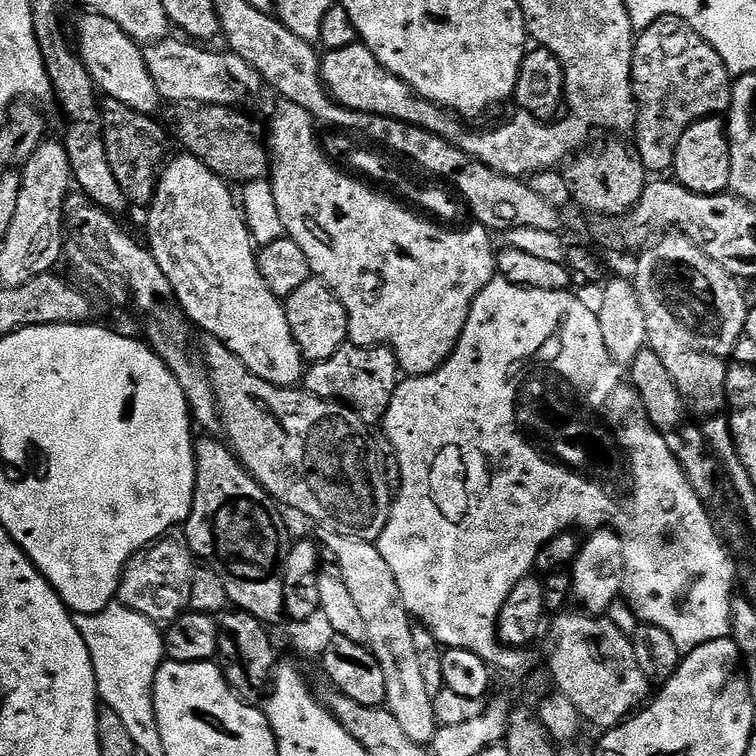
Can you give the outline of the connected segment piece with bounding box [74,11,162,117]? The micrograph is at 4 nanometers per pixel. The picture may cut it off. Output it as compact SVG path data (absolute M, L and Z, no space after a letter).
M89 11L84 15L88 16L82 17L76 24L76 40L74 36L74 44L80 53L80 61L82 61L89 74L92 75L92 81L95 82L97 89L107 99L122 102L128 108L141 112L144 116L155 117L160 104L162 105L162 97L154 78L150 78L150 70L144 61L141 45L130 39L117 24L110 22L110 18L100 16L94 11Z

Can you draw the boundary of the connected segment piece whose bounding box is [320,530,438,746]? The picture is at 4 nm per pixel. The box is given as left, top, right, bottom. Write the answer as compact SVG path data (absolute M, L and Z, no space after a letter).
M336 530L328 531L332 532L322 533L320 540L332 551L332 556L340 567L339 579L350 592L357 614L360 615L362 631L368 635L367 647L382 668L386 680L386 709L398 720L404 735L420 745L431 745L438 727L436 715L432 696L426 690L422 669L418 666L418 650L414 650L414 620L402 602L398 582L390 566L386 566L386 558L382 558L375 543L359 540L354 535L344 535Z

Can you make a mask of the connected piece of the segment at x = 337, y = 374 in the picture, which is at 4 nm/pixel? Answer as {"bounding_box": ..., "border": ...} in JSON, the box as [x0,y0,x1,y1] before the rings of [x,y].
{"bounding_box":[302,346,402,426],"border":[[[345,346],[339,348],[330,358],[315,361],[305,371],[302,377],[302,387],[304,391],[314,394],[323,400],[335,400],[348,405],[349,408],[360,413],[365,424],[369,426],[379,425],[384,419],[386,410],[390,406],[390,398],[394,398],[394,390],[402,379],[400,365],[396,362],[396,353],[387,346],[377,346],[374,348],[358,348],[355,346]]]}

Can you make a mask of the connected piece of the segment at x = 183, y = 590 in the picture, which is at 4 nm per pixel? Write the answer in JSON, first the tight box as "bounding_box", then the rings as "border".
{"bounding_box":[117,538,194,626],"border":[[[172,538],[161,539],[155,546],[137,552],[125,564],[117,592],[119,603],[142,614],[158,626],[172,623],[189,605],[189,585],[194,571],[194,557],[191,551],[179,539],[168,539]]]}

